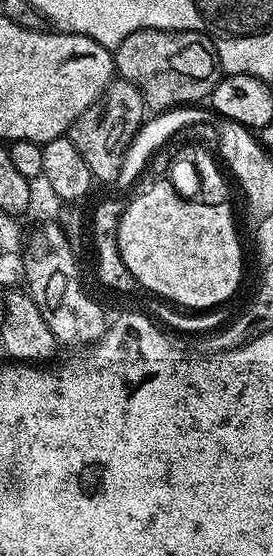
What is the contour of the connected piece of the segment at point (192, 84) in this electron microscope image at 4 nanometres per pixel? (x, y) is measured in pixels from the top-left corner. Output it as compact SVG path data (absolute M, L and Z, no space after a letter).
M144 28L135 34L127 34L117 48L112 49L113 67L116 75L122 80L131 82L143 94L146 109L154 113L168 112L169 109L179 109L182 106L193 106L204 98L212 97L213 88L223 73L217 57L217 47L209 36L201 32L164 32L161 28Z

